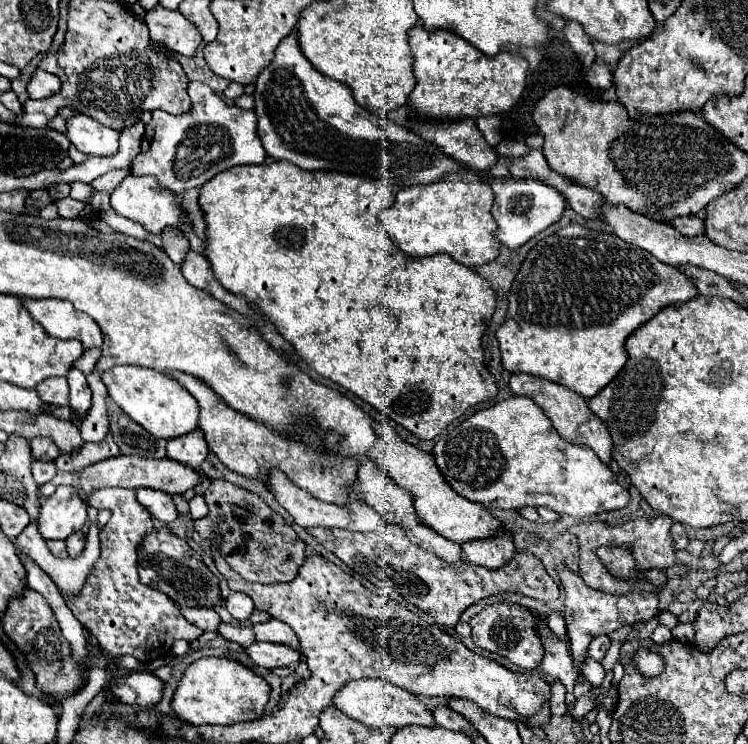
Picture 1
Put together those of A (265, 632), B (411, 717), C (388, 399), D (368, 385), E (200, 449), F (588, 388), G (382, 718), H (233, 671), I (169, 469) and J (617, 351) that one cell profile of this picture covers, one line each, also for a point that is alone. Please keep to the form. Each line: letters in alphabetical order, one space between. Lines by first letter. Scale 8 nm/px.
A
B G
C D
E
F J
H
I

